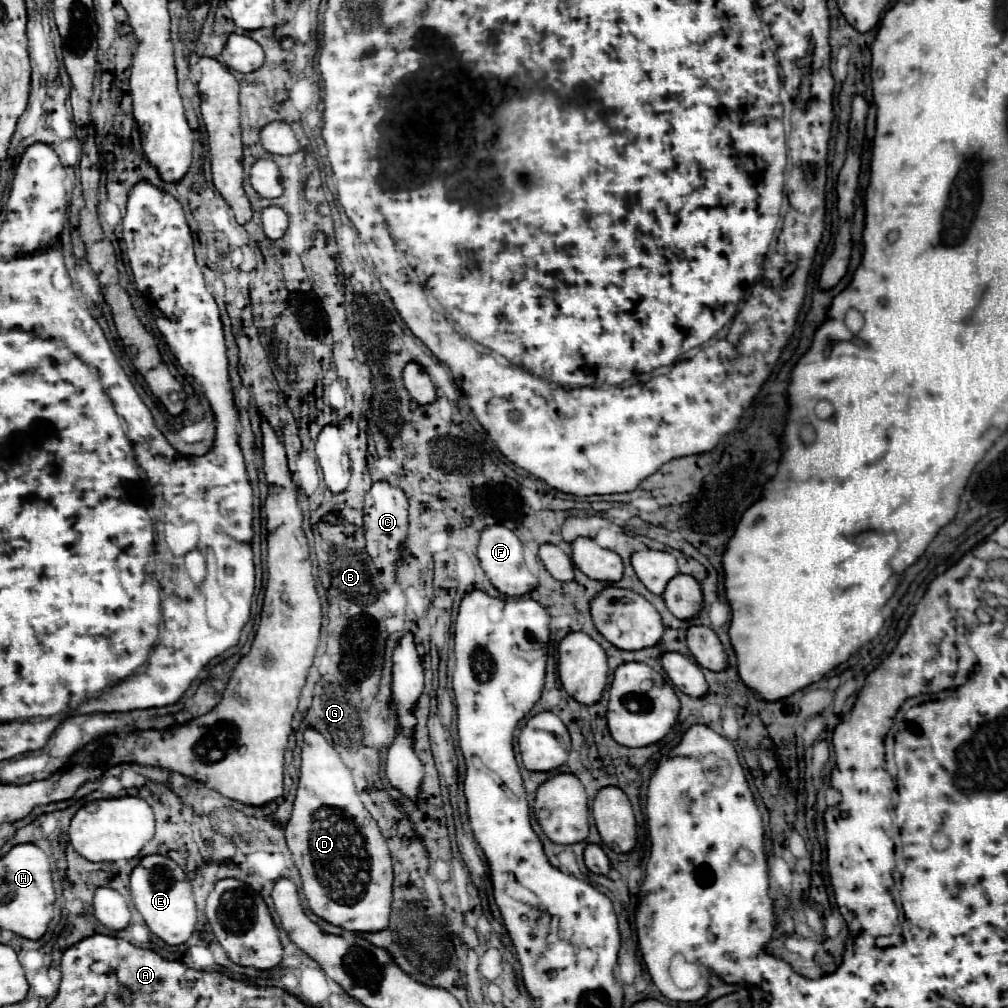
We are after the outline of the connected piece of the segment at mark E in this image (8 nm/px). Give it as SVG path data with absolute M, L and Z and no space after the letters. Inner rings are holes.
M162 854L140 858L138 866L132 870L130 886L136 910L142 914L144 922L158 938L176 946L184 944L192 936L196 926L196 906L194 906L192 886L184 870L174 860Z

